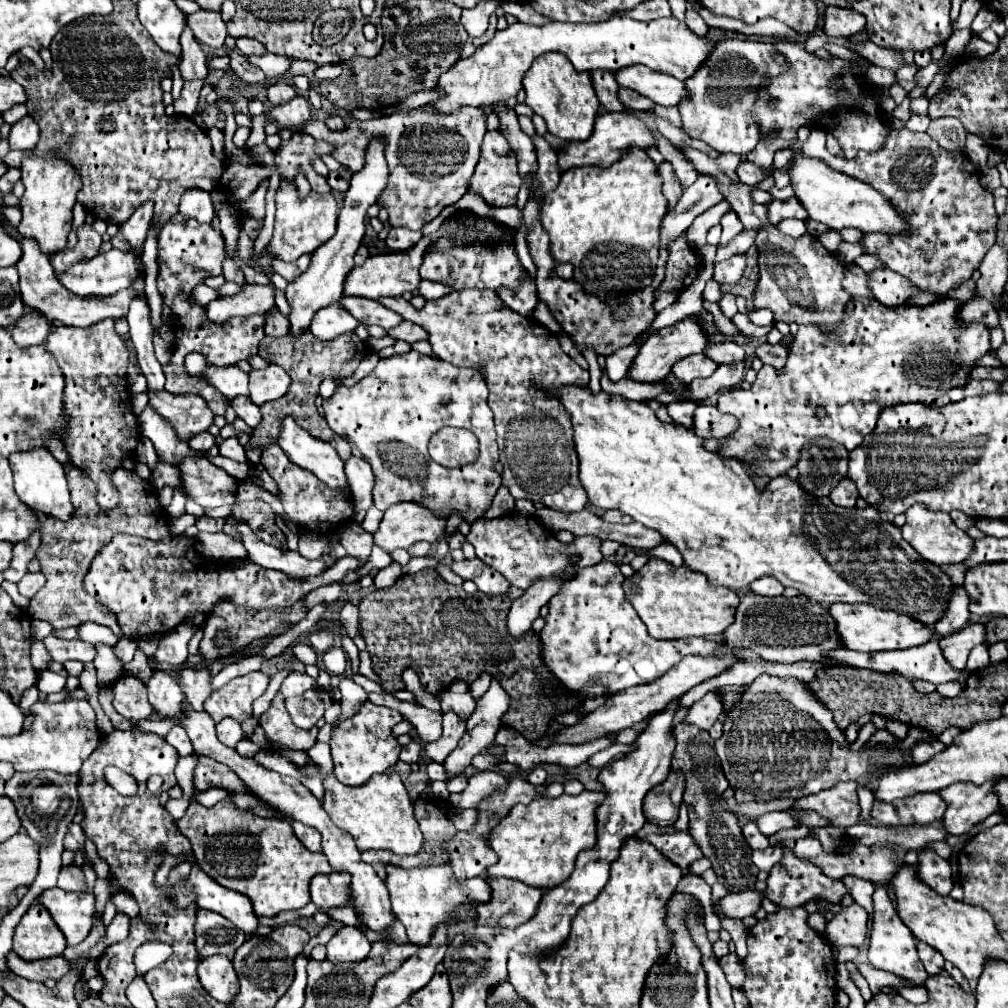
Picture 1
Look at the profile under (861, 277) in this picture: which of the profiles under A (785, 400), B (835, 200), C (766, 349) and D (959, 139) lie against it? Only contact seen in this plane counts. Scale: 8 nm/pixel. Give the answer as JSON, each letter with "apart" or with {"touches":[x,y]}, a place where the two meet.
{"A":{"touches":[862,296]},"B":"apart","C":"apart","D":"apart"}

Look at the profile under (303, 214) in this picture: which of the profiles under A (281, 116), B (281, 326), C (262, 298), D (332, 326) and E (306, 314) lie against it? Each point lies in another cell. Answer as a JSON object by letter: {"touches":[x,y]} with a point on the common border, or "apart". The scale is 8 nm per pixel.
{"A":"apart","B":"apart","C":"apart","D":"apart","E":{"touches":[333,233]}}

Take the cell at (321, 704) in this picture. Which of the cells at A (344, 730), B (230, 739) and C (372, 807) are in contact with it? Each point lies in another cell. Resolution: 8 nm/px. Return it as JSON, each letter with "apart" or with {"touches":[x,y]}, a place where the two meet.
{"A":"apart","B":"apart","C":"apart"}

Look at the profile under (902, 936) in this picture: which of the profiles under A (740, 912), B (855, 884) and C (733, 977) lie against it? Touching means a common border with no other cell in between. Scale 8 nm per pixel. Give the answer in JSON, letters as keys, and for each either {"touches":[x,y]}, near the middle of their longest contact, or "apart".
{"A":"apart","B":{"touches":[872,902]},"C":"apart"}

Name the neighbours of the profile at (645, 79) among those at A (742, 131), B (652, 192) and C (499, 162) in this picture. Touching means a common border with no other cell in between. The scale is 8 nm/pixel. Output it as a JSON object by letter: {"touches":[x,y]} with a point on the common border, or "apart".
{"A":{"touches":[688,94]},"B":"apart","C":"apart"}

